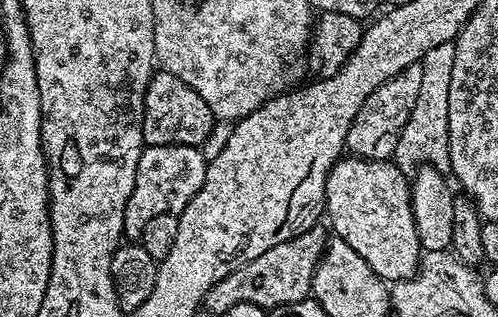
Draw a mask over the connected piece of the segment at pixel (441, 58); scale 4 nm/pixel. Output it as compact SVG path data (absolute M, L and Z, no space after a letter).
M451 40L429 49L425 57L420 60L422 65L420 92L417 93L417 102L413 105L413 111L401 131L391 158L391 161L397 164L408 177L414 176L420 166L435 167L442 172L450 168L448 161L449 86L455 57L456 45L454 40Z

